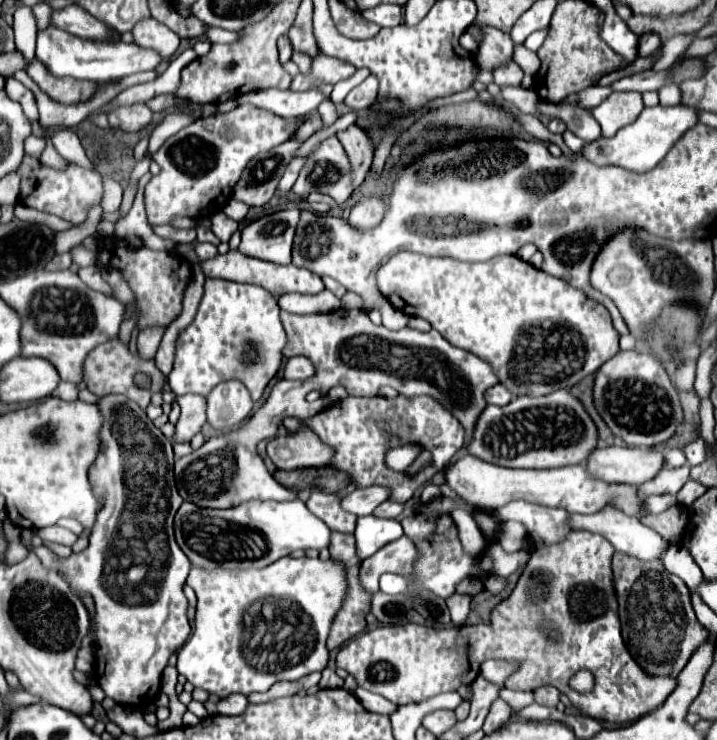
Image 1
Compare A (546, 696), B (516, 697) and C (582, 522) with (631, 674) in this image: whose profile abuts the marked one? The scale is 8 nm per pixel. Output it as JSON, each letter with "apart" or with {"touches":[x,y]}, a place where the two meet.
{"A":{"touches":[548,685]},"B":{"touches":[518,690]},"C":{"touches":[598,535]}}

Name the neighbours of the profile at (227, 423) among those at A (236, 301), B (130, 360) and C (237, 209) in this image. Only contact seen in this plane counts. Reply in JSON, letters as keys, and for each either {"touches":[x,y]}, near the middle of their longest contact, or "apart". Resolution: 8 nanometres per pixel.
{"A":{"touches":[233,379]},"B":"apart","C":"apart"}

